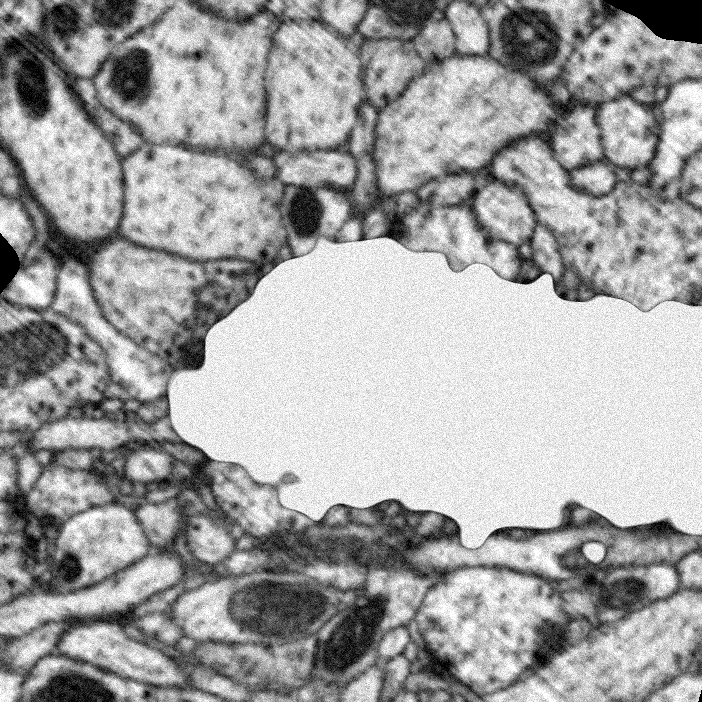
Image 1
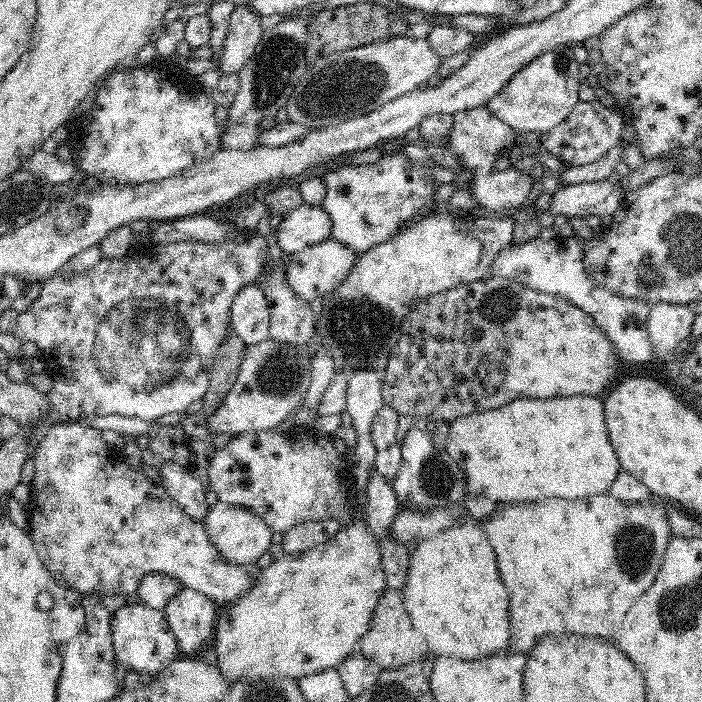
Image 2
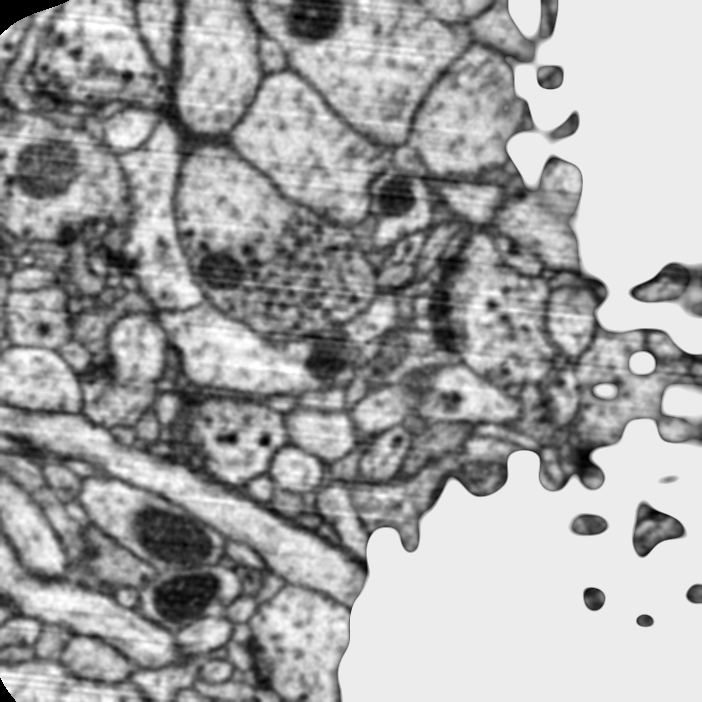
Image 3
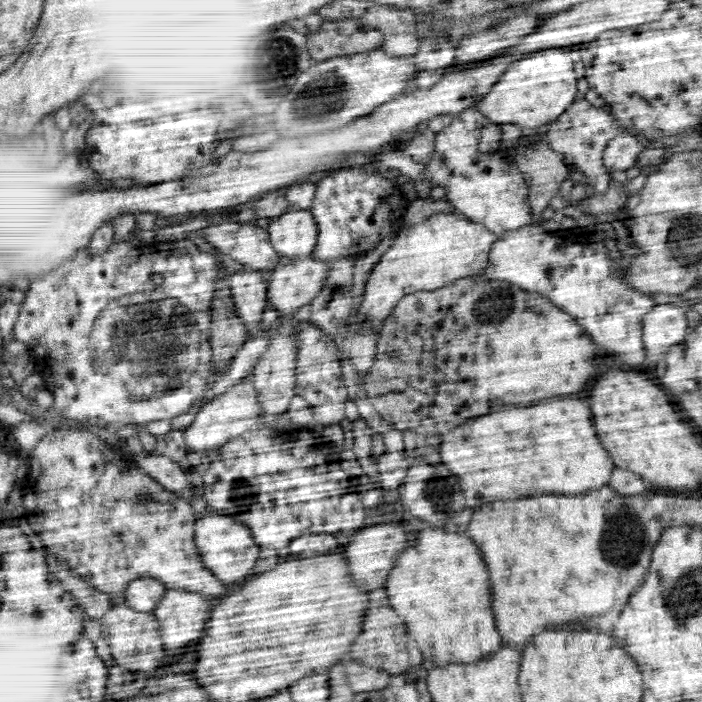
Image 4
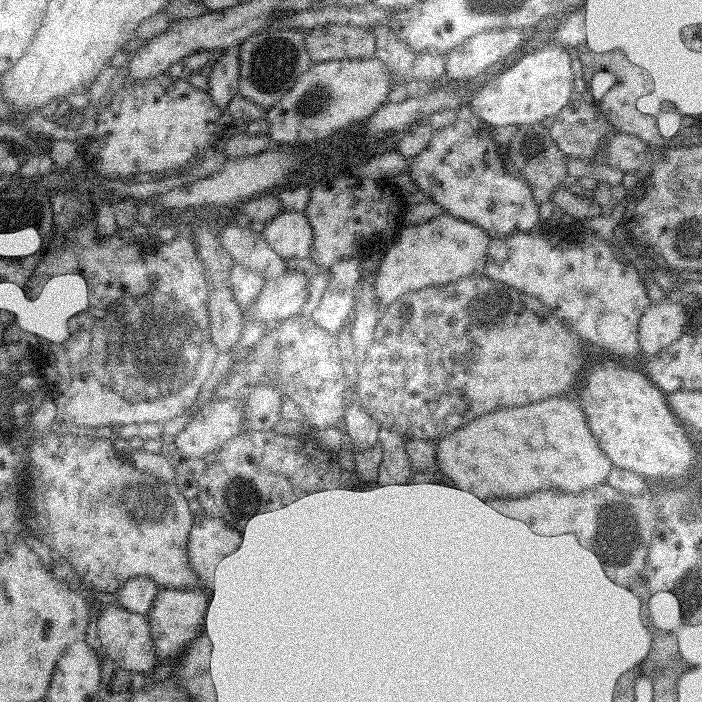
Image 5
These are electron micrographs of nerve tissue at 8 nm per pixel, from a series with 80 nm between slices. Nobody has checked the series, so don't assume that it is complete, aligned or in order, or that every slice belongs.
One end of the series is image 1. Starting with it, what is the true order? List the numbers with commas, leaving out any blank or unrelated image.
1, 2, 3, 4, 5

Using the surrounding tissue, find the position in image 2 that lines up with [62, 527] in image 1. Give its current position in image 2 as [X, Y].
[579, 101]

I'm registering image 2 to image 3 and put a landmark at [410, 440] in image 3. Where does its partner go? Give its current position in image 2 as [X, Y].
[245, 337]

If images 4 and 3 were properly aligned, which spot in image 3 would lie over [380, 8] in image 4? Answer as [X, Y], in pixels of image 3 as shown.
[73, 554]

